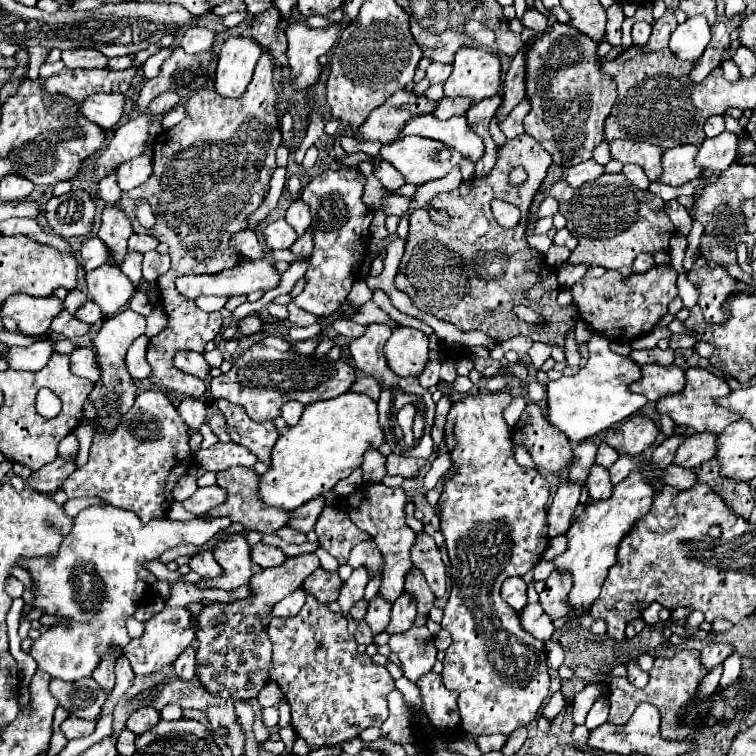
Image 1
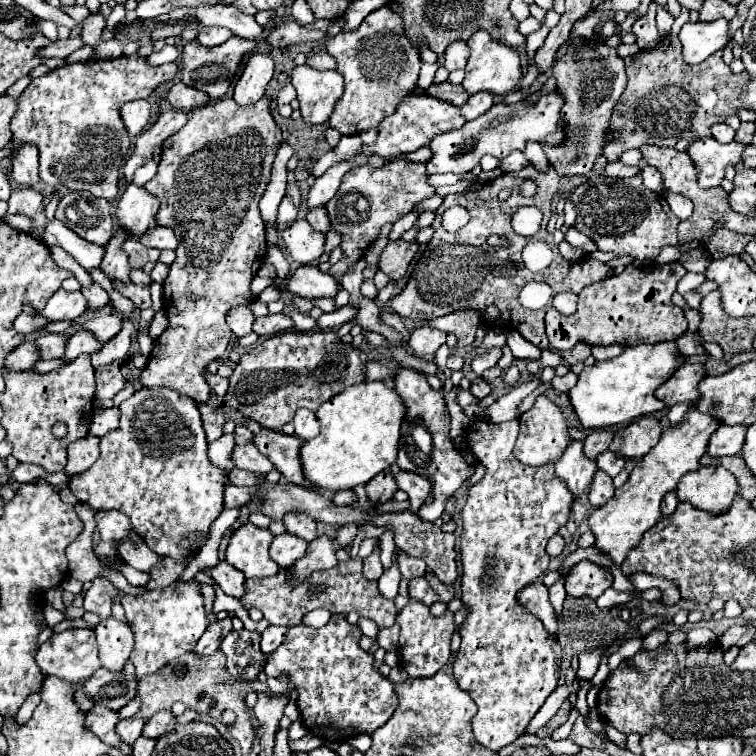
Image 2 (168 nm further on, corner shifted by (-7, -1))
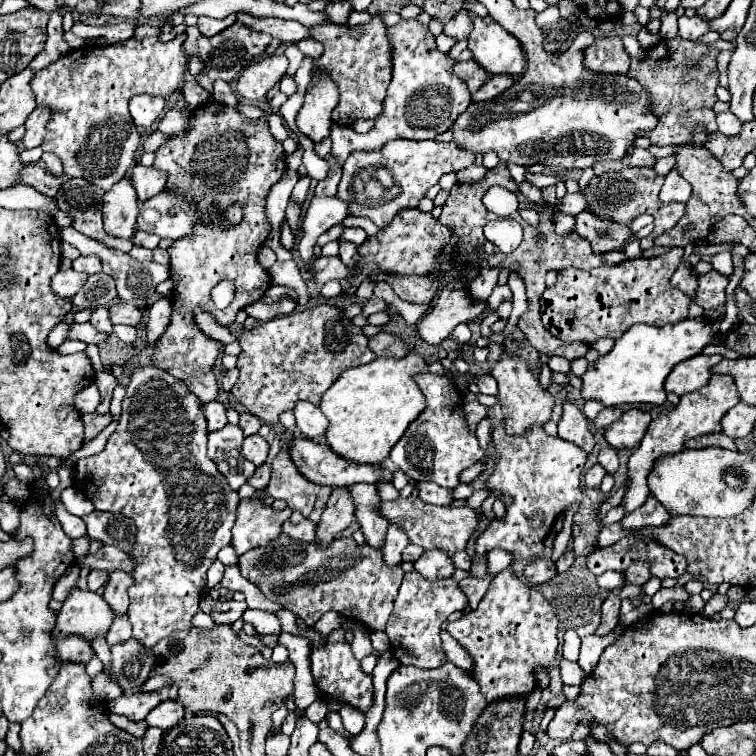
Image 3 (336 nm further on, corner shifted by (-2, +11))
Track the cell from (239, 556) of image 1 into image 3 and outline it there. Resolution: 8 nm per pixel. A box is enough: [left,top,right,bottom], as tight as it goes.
[233,496,291,554]

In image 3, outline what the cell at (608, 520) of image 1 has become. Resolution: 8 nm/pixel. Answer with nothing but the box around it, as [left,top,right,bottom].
[623,374,739,512]

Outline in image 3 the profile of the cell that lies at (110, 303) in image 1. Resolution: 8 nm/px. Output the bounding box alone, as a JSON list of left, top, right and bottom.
[103,176,139,238]

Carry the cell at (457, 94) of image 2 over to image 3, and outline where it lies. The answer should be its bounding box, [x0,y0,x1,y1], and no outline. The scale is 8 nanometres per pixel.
[453,60,491,94]

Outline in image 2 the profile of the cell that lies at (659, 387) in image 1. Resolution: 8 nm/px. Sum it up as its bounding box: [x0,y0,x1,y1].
[656,364,706,406]

